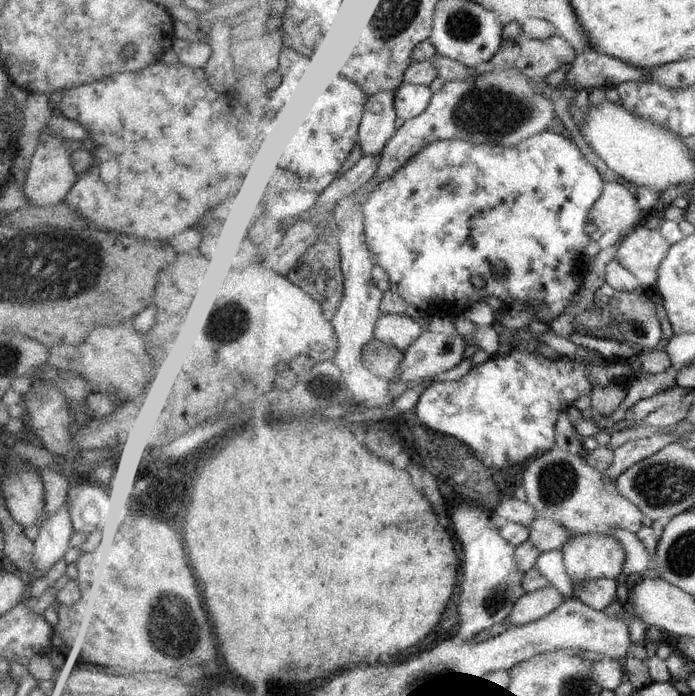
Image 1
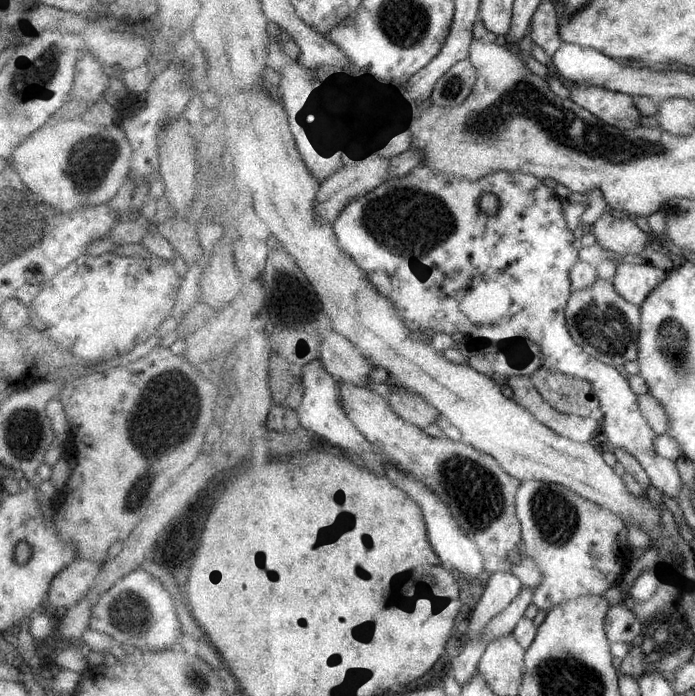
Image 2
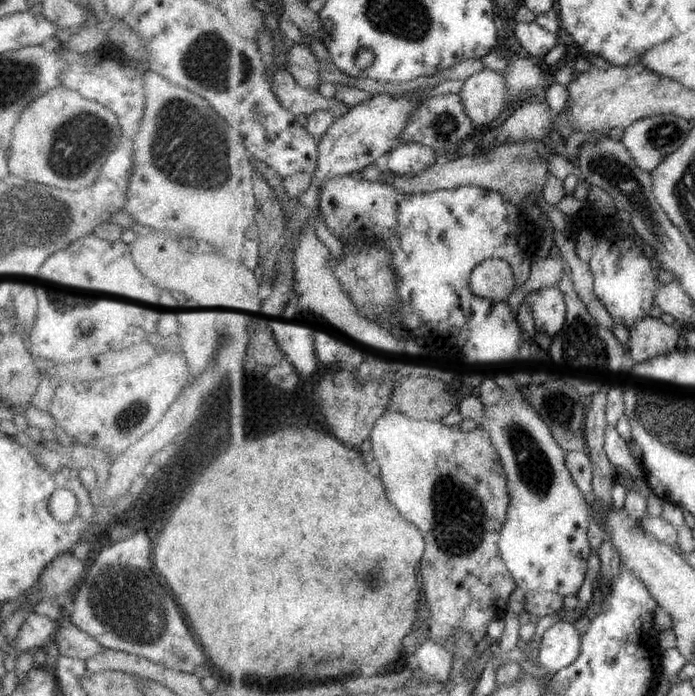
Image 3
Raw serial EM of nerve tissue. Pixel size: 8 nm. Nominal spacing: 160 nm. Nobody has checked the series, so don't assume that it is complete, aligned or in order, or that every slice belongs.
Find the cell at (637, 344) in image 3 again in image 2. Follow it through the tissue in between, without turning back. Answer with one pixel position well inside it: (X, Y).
(636, 281)

